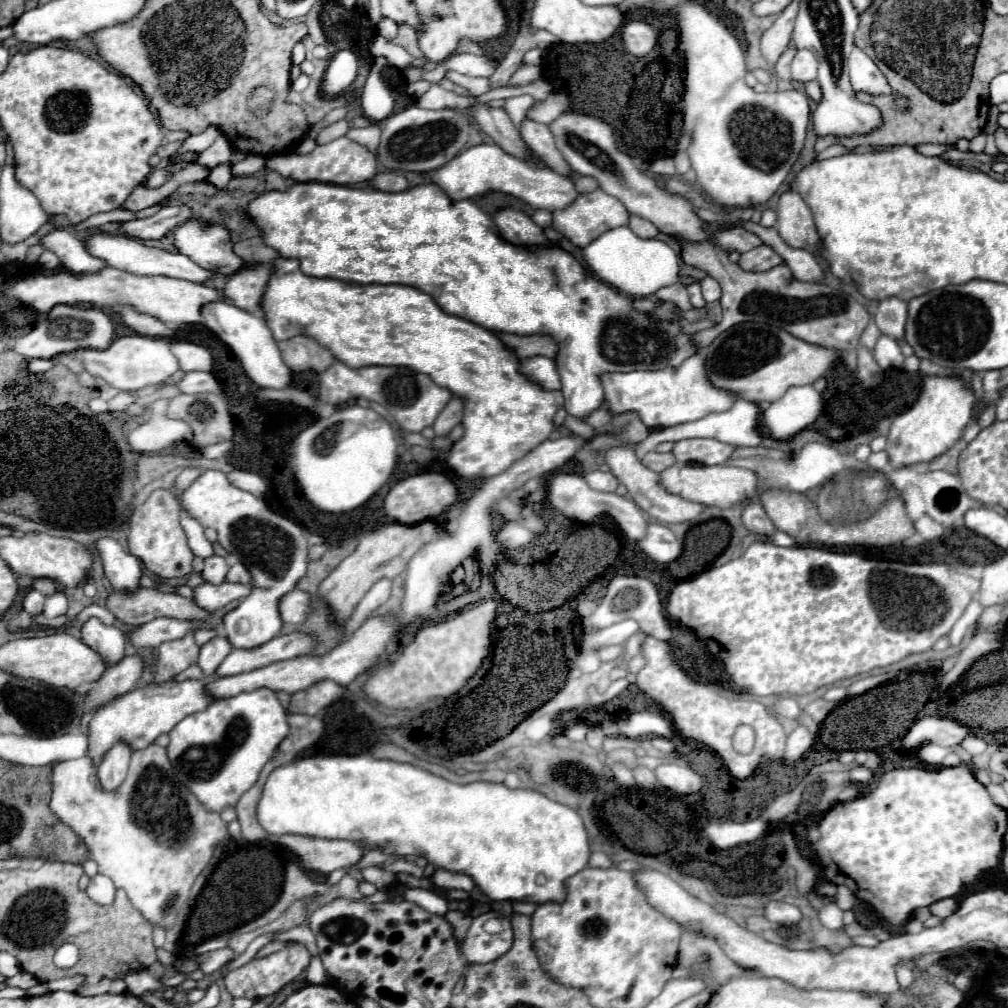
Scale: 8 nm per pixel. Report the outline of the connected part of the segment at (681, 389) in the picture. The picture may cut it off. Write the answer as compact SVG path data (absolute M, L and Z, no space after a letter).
M695 353L687 357L677 369L667 367L661 371L631 371L631 373L605 373L601 375L605 389L605 405L613 413L637 411L641 421L649 429L671 427L687 421L703 419L709 413L721 413L733 407L735 395L731 391L721 391L709 383L705 371L705 357Z

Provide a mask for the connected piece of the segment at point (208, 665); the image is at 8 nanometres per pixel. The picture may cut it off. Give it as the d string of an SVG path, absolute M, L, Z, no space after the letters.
M215 637L215 639L211 639L209 643L205 643L205 645L201 647L199 661L197 661L197 665L199 665L201 671L203 671L203 675L207 675L207 677L215 675L217 667L223 663L223 659L225 659L231 651L233 651L233 647L231 647L231 643L229 643L225 637Z

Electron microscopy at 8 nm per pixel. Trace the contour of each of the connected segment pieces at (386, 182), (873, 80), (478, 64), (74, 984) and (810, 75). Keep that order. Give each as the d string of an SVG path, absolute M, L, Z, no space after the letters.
M393 171L379 173L379 175L373 179L373 183L375 183L375 189L379 189L379 191L389 191L389 193L409 189L409 181L407 181L403 175L397 175L397 173L393 173Z
M855 47L849 57L849 77L851 77L851 87L855 91L865 91L869 95L889 95L891 93L891 87L883 71L859 47Z
M471 53L453 55L443 65L445 65L445 71L457 71L471 77L489 77L495 71L495 67L489 63L487 57L477 57Z
M73 975L73 977L63 977L59 981L51 981L49 987L53 991L57 991L57 989L61 989L61 991L77 991L83 985L83 981L85 981L85 975Z
M799 49L791 63L791 79L801 81L801 83L813 81L813 79L817 79L817 69L819 69L819 63L817 63L817 57L813 55L813 51Z

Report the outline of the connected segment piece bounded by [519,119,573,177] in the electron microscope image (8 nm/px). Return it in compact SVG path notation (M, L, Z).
M525 119L521 125L521 137L523 141L529 145L529 149L553 171L557 171L559 175L569 177L569 171L573 171L569 167L569 163L565 163L565 157L561 155L561 151L557 151L557 145L553 143L553 135L549 131L547 125L537 123L533 119Z

